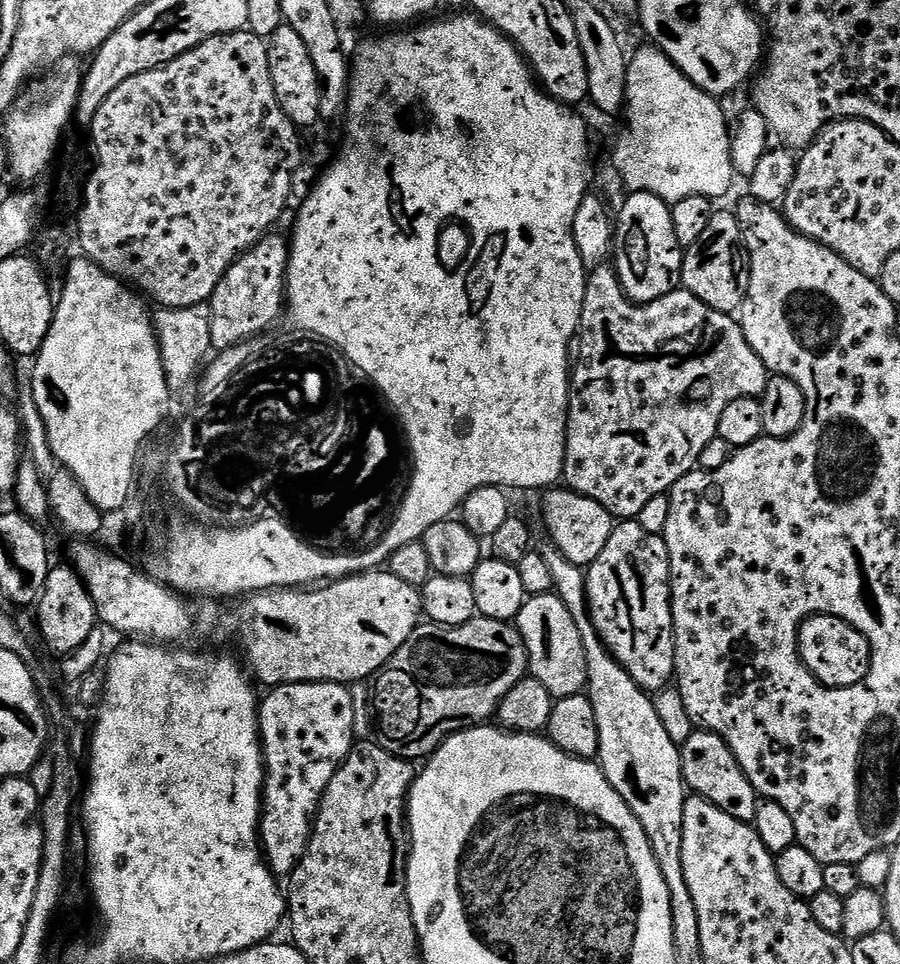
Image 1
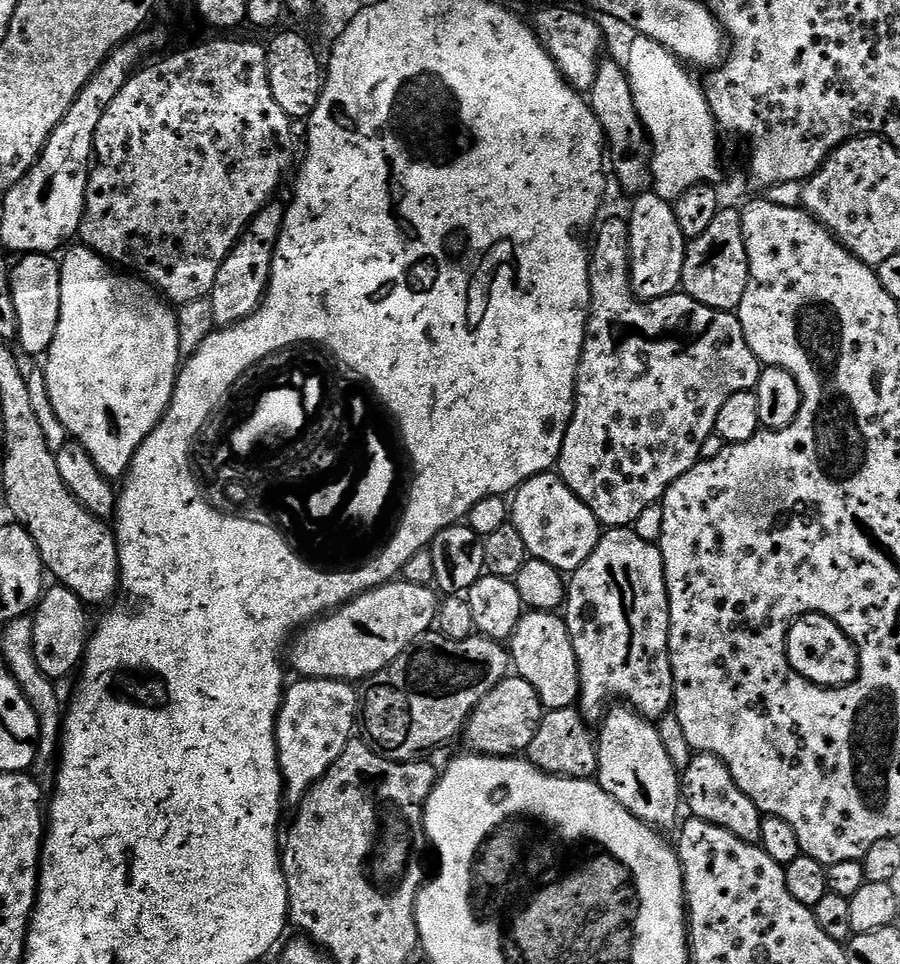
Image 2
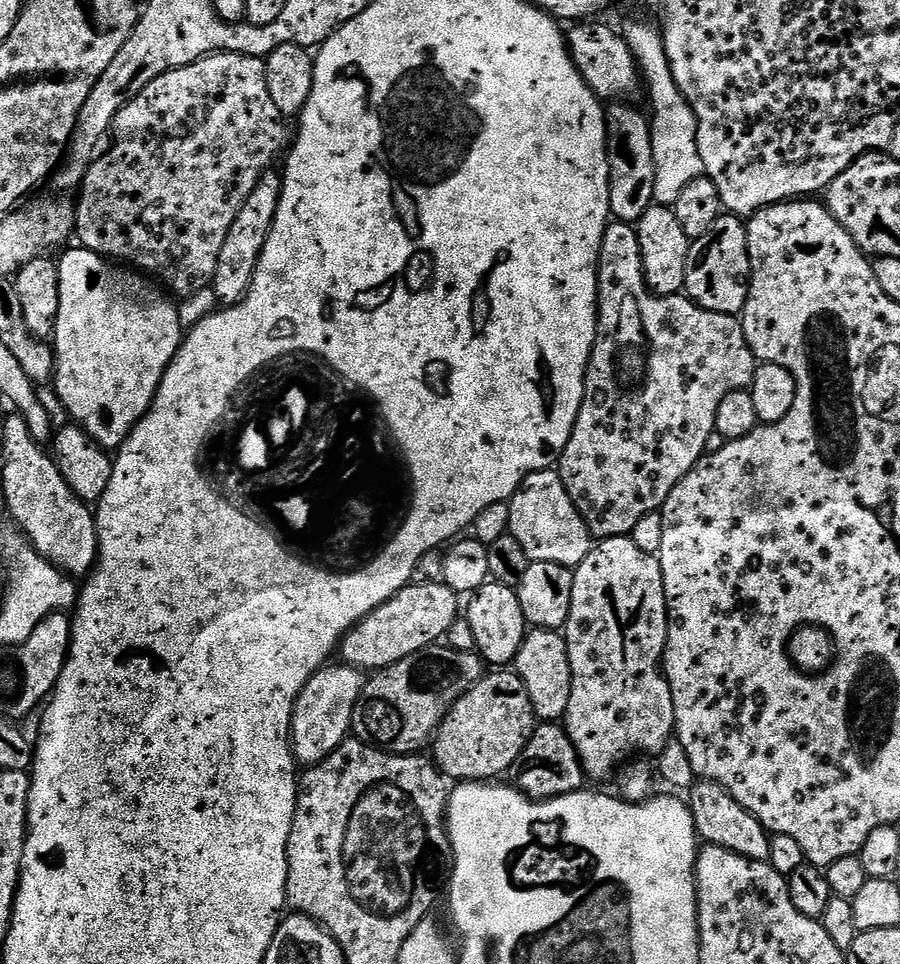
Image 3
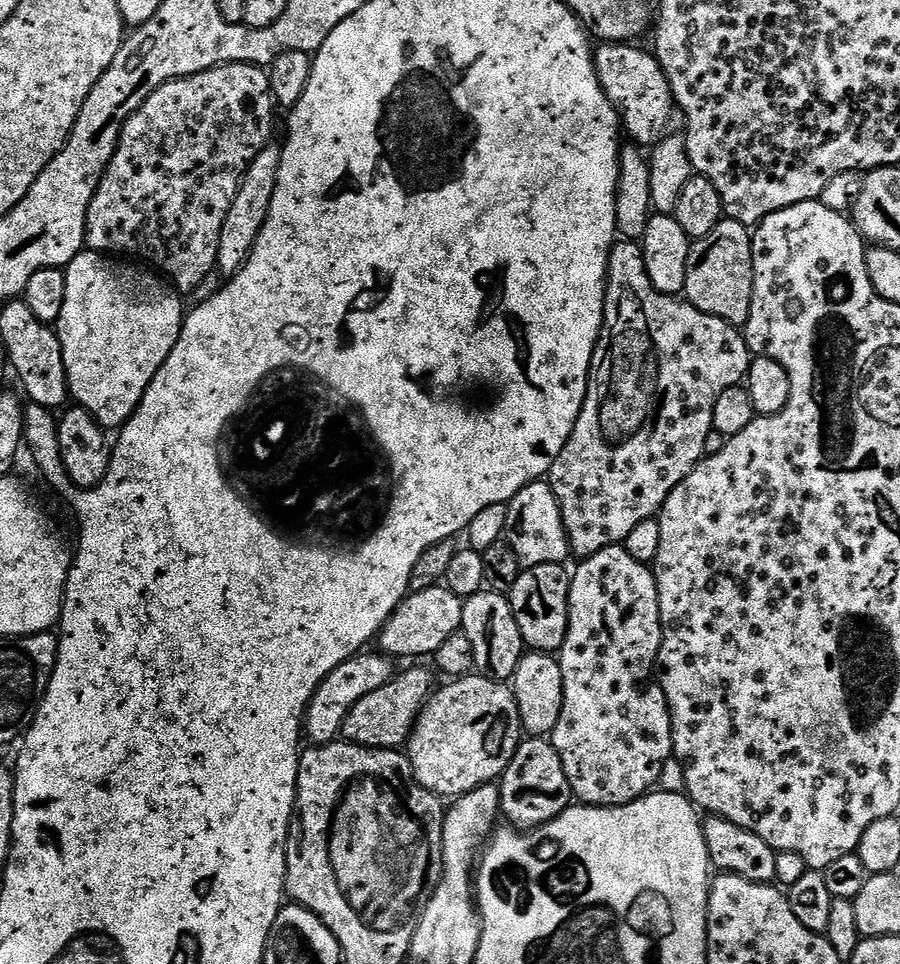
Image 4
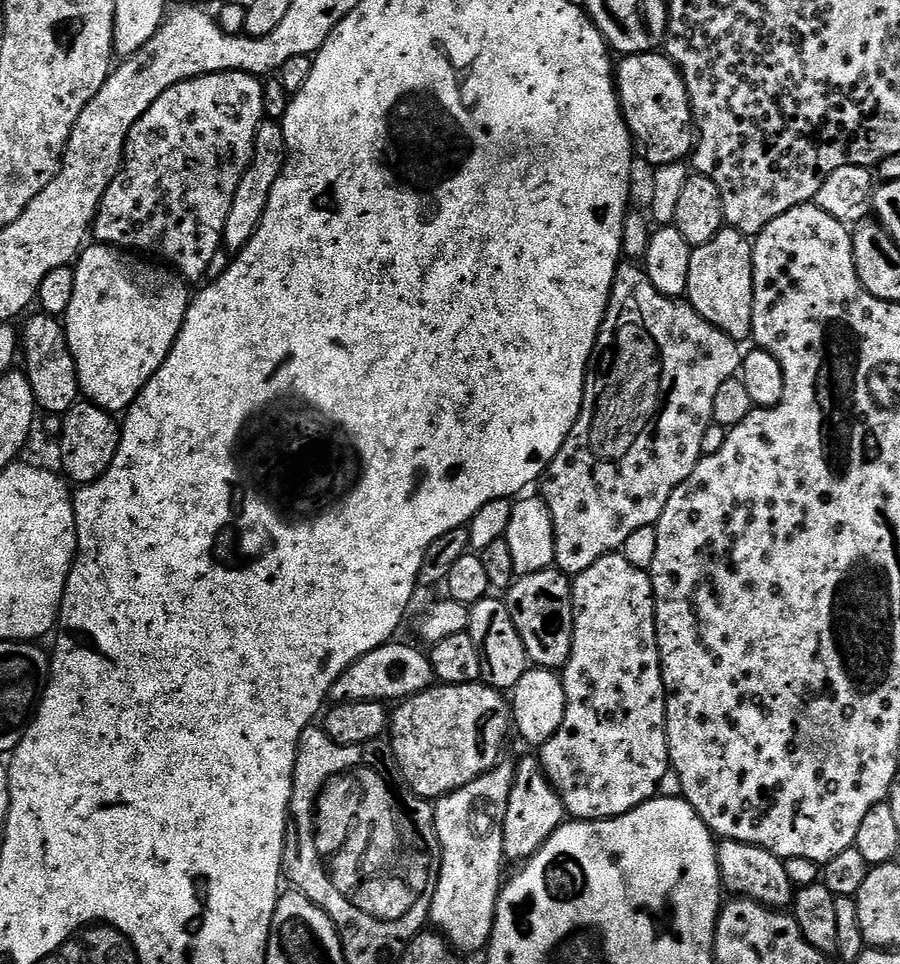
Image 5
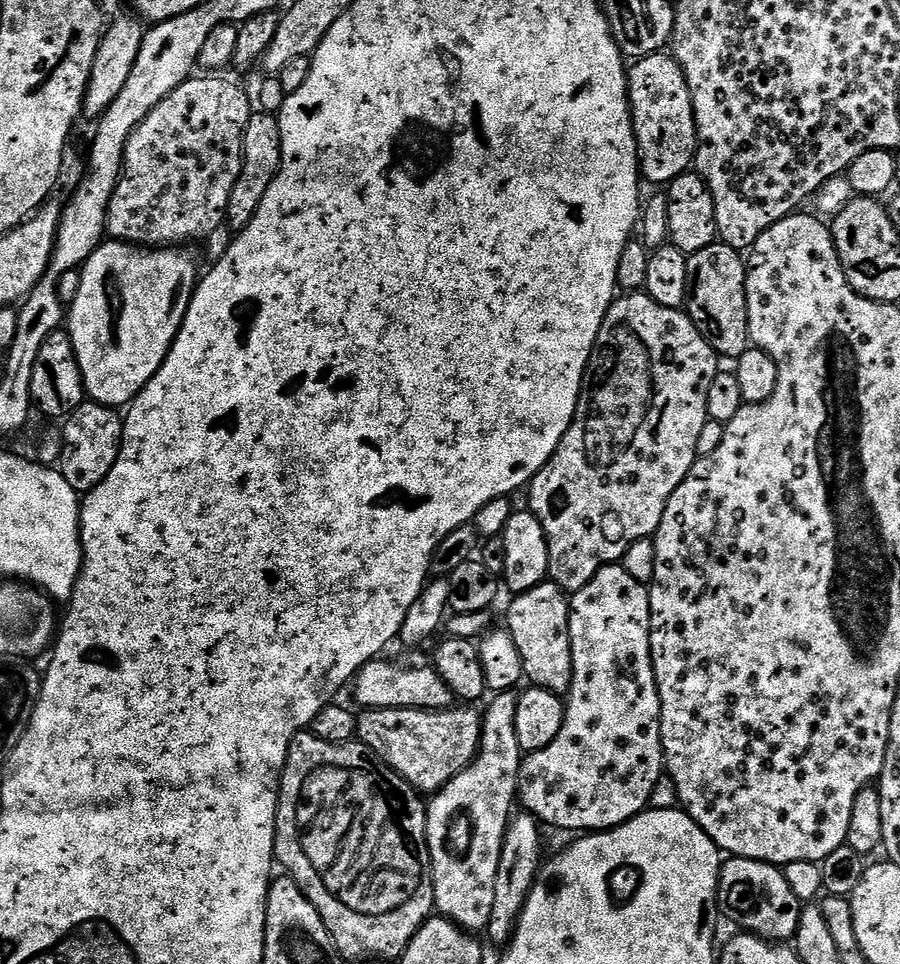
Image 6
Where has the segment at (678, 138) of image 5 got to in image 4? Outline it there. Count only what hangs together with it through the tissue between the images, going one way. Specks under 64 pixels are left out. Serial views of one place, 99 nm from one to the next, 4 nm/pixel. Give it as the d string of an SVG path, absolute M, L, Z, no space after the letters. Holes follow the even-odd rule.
M601 43L594 52L596 73L606 98L620 118L623 131L627 135L629 132L637 140L633 140L637 145L655 146L669 131L668 123L672 120L672 112L674 113L672 91L655 55L651 51L643 52L634 47L638 46L631 43Z

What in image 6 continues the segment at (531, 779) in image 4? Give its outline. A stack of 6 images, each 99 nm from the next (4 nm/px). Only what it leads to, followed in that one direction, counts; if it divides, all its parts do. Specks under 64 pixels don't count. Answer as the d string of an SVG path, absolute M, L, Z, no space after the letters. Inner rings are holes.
M516 814L508 821L502 854L498 862L498 878L494 878L494 914L490 914L490 922L486 929L486 936L489 936L494 943L500 944L499 946L506 946L512 941L512 935L516 933L518 918L540 874L542 867L540 851L544 848L540 831L542 831L542 825L534 816Z

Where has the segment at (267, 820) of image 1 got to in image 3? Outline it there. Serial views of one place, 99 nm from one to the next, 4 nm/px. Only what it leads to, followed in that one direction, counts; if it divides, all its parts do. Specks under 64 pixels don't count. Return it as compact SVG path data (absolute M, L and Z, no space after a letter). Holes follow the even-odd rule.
M343 662L325 666L309 678L292 711L292 755L297 765L311 766L322 762L343 740L349 739L352 707L358 702L365 679L361 669Z

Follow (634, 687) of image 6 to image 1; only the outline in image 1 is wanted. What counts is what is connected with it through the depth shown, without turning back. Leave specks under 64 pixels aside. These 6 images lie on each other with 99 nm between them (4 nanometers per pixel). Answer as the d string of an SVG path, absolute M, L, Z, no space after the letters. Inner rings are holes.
M639 519L621 520L615 525L610 534L610 542L606 542L606 550L594 558L594 562L586 569L586 594L588 595L588 613L592 615L594 626L602 638L602 642L610 650L610 654L623 668L638 682L638 686L649 694L656 694L661 689L666 689L673 683L676 670L676 647L674 646L674 630L672 629L672 575L670 574L670 554L666 550L666 542L663 535L655 536L646 530L642 530Z

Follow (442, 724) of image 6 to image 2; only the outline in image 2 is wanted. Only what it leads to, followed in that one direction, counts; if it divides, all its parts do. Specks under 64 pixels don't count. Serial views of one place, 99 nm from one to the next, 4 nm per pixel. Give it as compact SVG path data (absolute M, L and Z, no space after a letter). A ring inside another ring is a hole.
M509 674L482 698L482 702L478 702L464 725L462 740L472 747L469 749L473 753L481 756L519 757L527 753L530 742L534 742L534 734L538 734L545 711L534 686L518 675Z

